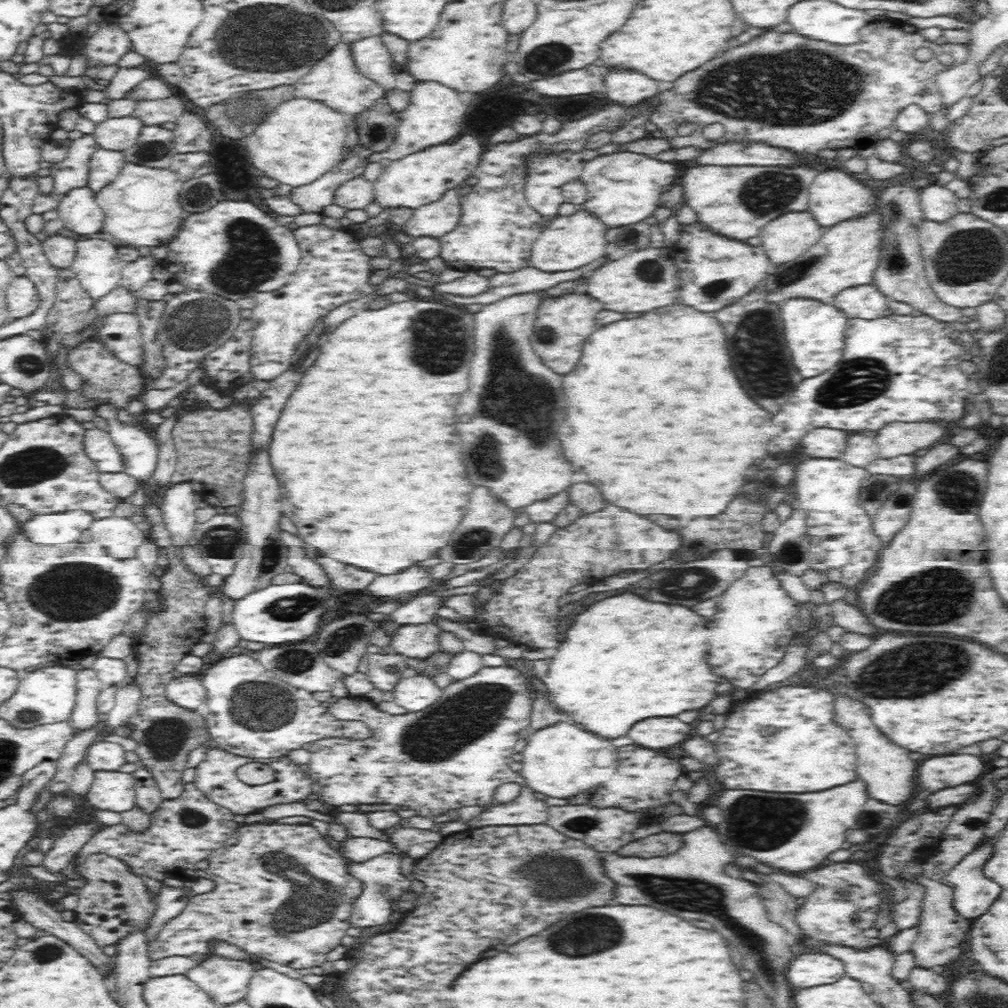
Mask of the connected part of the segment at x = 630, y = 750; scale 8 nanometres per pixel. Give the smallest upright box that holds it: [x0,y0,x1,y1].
[590,746,685,808]

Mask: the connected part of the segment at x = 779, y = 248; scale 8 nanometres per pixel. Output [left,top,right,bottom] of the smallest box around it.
[758,212,824,264]

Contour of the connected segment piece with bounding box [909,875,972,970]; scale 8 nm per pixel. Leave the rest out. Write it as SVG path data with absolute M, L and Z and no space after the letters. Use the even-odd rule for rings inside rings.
M924 875L918 876L917 881L921 882L926 890L923 896L924 907L918 924L920 932L909 952L914 957L915 966L930 970L934 966L950 964L952 960L958 958L961 953L959 944L968 938L972 920L960 915L954 908L952 887L940 884L938 881L928 880Z

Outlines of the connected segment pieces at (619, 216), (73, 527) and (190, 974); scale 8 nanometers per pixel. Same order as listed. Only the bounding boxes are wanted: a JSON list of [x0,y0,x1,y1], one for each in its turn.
[[579,151,678,228],[19,510,94,547],[185,954,256,1006]]

